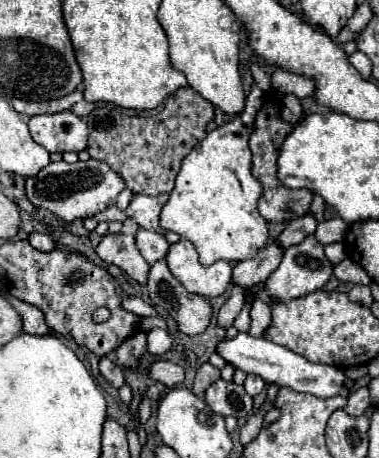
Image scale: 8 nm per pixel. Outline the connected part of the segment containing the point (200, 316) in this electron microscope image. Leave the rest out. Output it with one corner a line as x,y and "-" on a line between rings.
157,261
151,267
147,291
153,305
163,309
177,321
181,333
199,335
211,323
213,309
209,301
201,295
187,293
185,287
169,271
167,261

